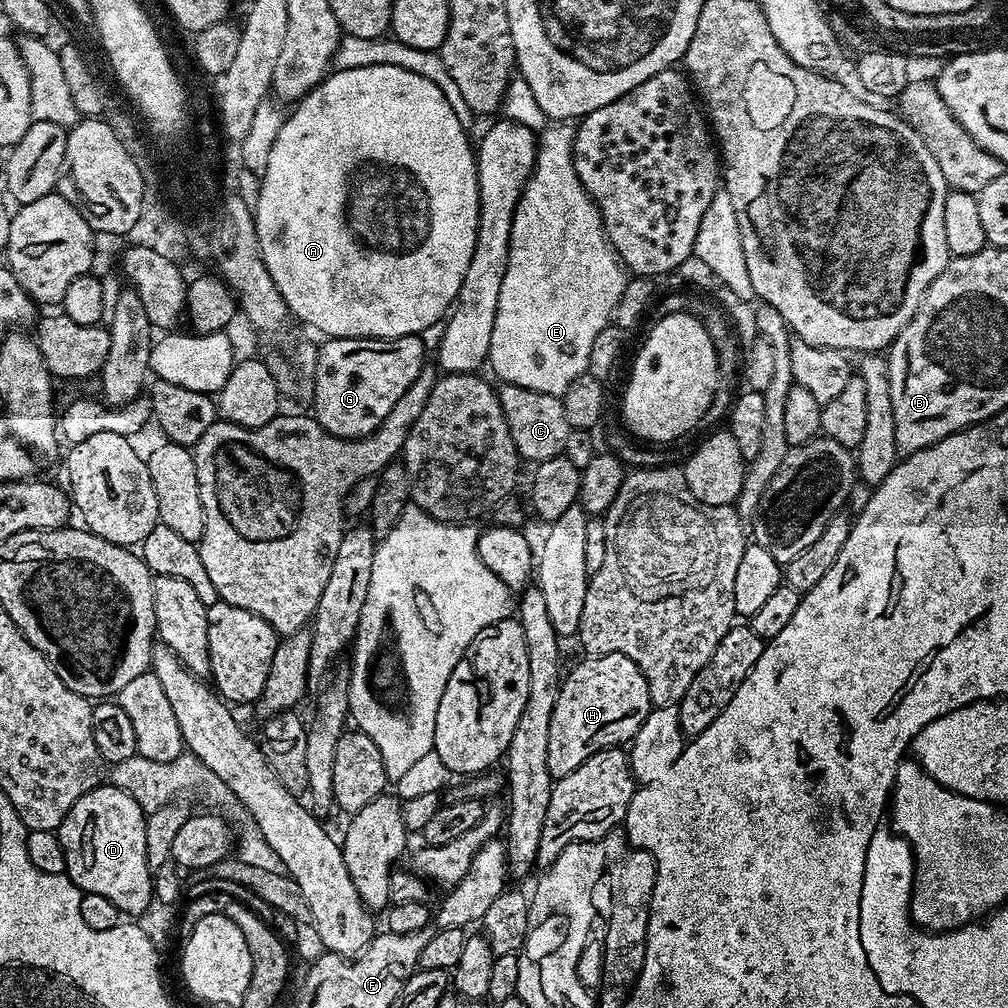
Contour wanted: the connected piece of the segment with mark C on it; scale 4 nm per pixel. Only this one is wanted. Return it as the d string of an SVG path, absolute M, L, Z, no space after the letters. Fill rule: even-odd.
M505 383L499 385L498 395L502 414L506 418L506 426L510 426L510 438L514 438L516 453L521 461L539 462L563 453L566 438L570 438L572 427L570 422L566 422L566 410L561 397Z

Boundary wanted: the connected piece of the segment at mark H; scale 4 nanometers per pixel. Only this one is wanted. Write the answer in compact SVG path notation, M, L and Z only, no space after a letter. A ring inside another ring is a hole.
M606 654L605 656L588 656L573 670L563 677L558 694L558 702L554 702L554 714L550 714L550 750L546 754L548 769L553 778L559 778L578 770L586 758L604 748L627 745L638 734L642 722L652 711L654 705L650 698L650 690L646 686L646 678L642 670L626 654Z

